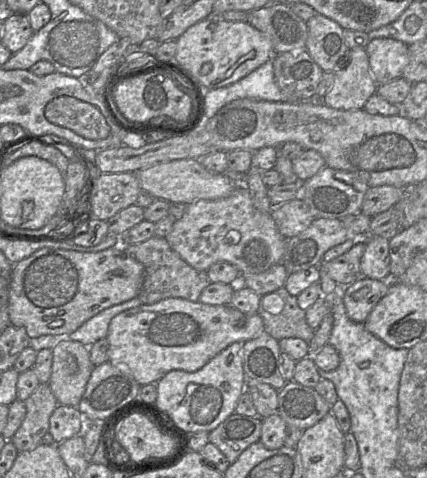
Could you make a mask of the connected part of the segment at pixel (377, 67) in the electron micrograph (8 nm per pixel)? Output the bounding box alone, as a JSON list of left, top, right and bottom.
[365,39,409,85]

